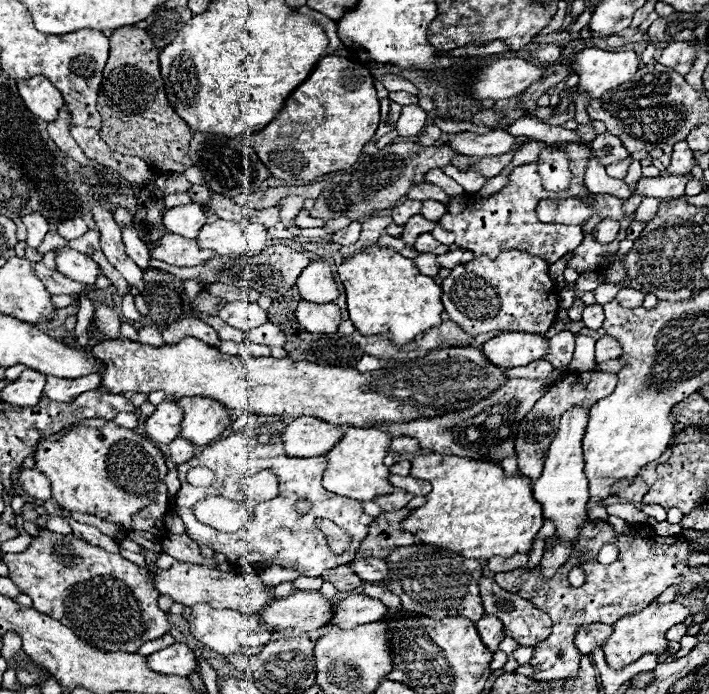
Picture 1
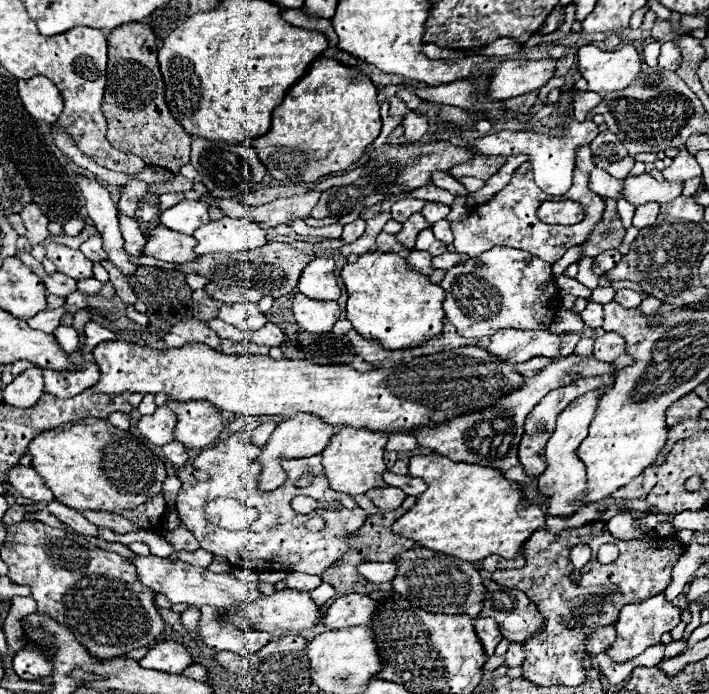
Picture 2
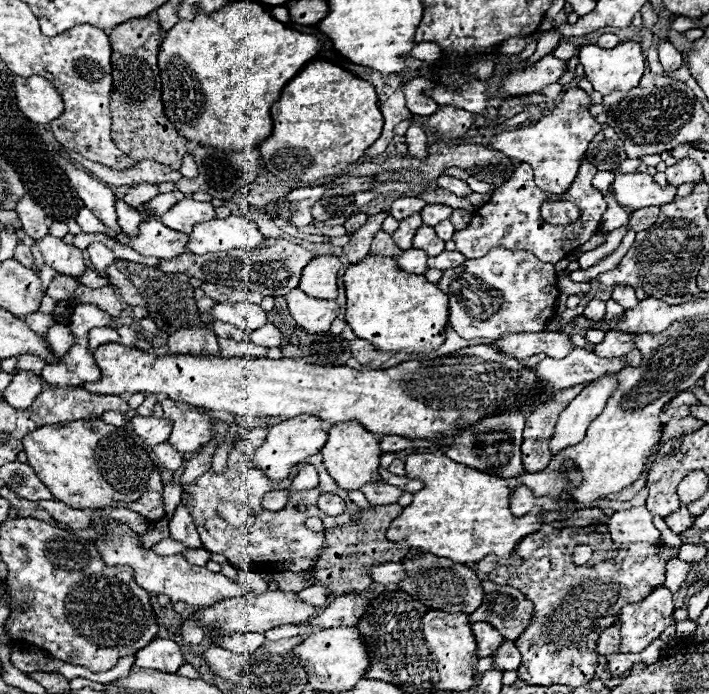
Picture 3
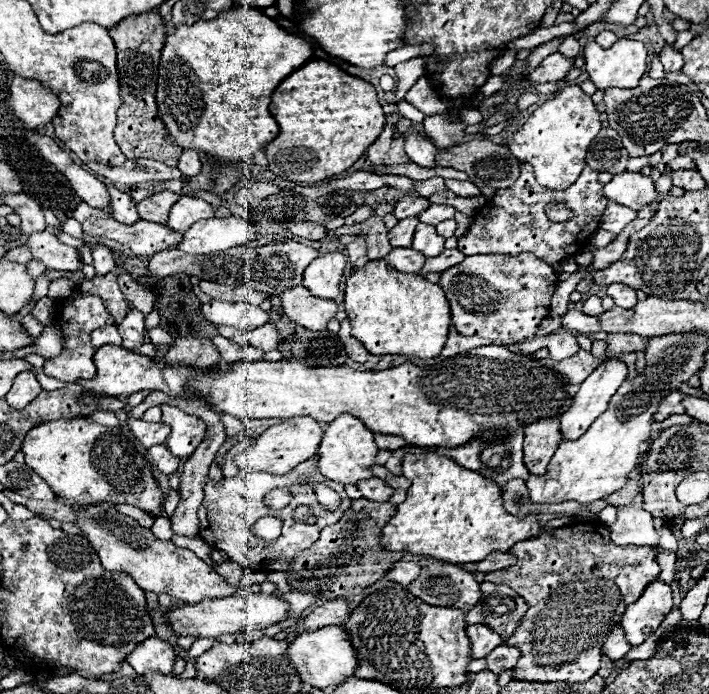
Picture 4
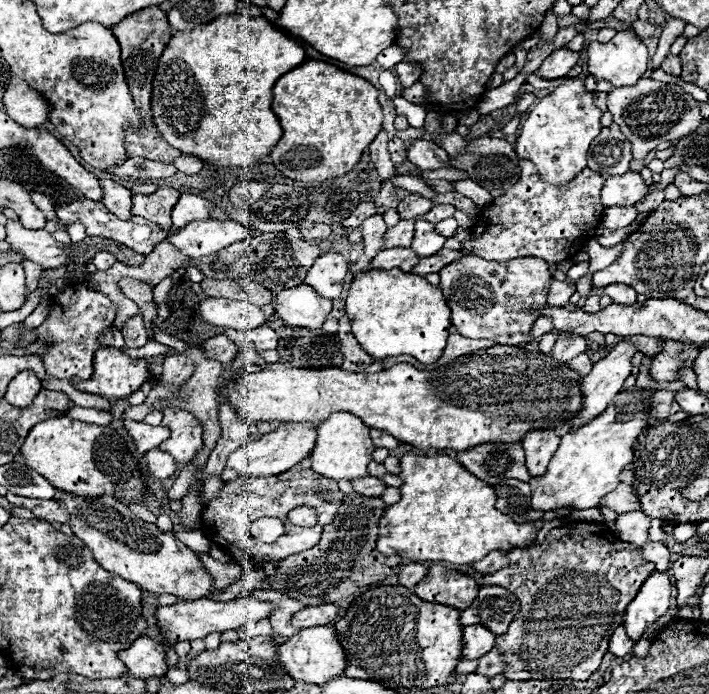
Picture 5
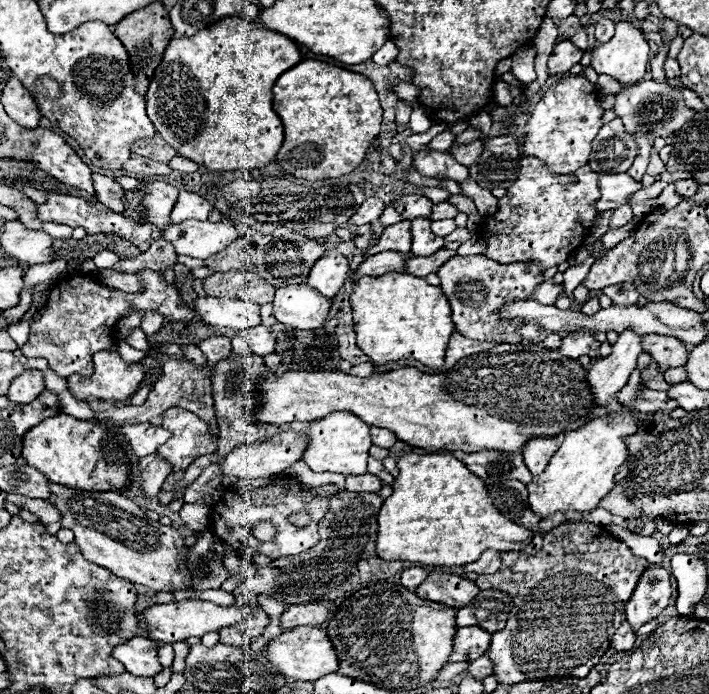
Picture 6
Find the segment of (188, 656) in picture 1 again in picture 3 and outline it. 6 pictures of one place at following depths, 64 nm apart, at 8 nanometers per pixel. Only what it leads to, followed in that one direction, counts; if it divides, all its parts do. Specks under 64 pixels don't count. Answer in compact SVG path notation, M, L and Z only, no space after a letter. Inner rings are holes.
M166 638L152 640L148 646L138 650L136 660L134 660L134 666L138 668L152 668L152 670L168 672L168 674L178 672L182 664L186 664L186 658L180 646Z

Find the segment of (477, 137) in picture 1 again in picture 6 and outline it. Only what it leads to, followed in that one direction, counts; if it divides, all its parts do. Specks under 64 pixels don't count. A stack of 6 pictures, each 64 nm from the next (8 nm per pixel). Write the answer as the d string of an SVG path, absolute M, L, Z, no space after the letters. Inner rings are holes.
M564 76L546 90L542 100L534 106L526 122L524 140L520 144L522 156L534 156L544 162L552 174L572 174L588 164L590 142L602 126L602 108L596 104L598 90L584 76Z

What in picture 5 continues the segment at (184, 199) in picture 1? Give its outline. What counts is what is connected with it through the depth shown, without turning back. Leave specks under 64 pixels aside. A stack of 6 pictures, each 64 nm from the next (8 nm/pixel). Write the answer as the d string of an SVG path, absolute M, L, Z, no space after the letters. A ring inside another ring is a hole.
M160 186L154 194L134 194L132 196L132 214L134 216L142 216L154 224L158 224L160 228L170 230L172 222L170 222L170 210L172 206L178 202L180 192L168 186Z

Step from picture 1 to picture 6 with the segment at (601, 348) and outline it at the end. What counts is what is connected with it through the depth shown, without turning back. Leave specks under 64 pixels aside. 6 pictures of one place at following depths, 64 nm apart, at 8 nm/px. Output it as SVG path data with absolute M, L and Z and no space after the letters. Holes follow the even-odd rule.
M656 334L642 336L642 348L664 368L678 368L684 366L688 360L686 346L670 336L656 336Z

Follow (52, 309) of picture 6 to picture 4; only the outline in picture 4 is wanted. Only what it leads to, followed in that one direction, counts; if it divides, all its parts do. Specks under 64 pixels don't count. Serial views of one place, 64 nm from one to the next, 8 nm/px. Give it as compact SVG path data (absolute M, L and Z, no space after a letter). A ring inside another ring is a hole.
M74 290L72 296L64 300L62 318L58 320L58 324L60 324L60 330L64 334L66 346L64 346L60 356L44 362L44 374L50 376L50 378L56 378L60 382L78 382L78 380L96 378L96 366L94 366L94 360L92 360L96 350L90 344L90 334L96 328L114 324L114 318L106 312L102 300L98 296L82 296L78 290Z

